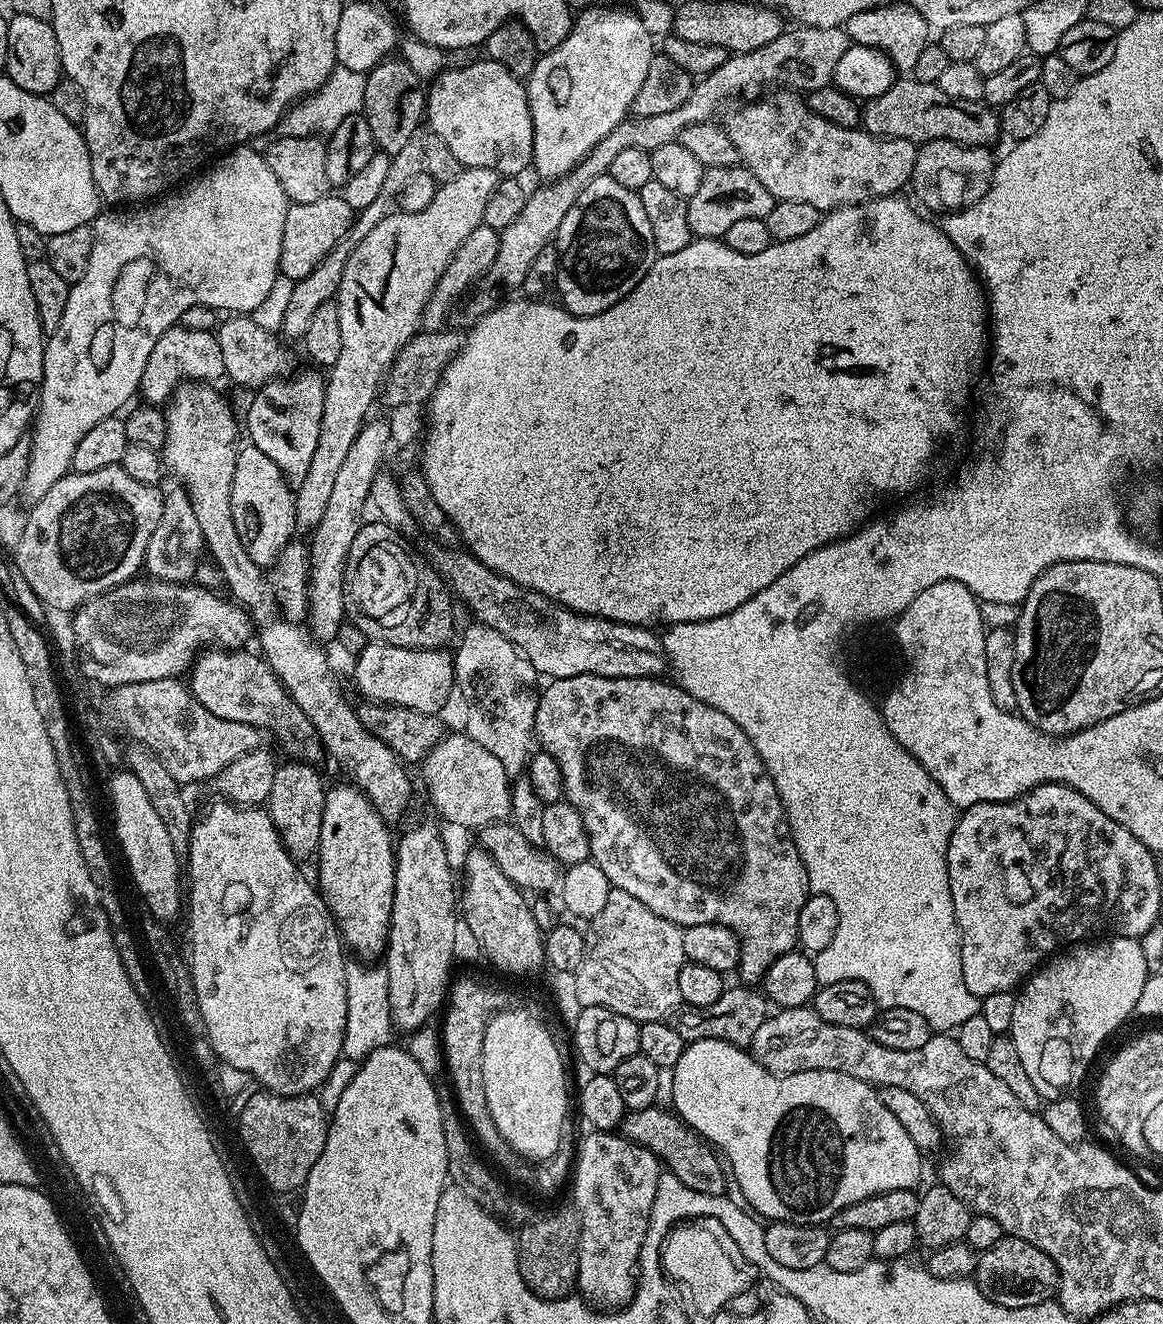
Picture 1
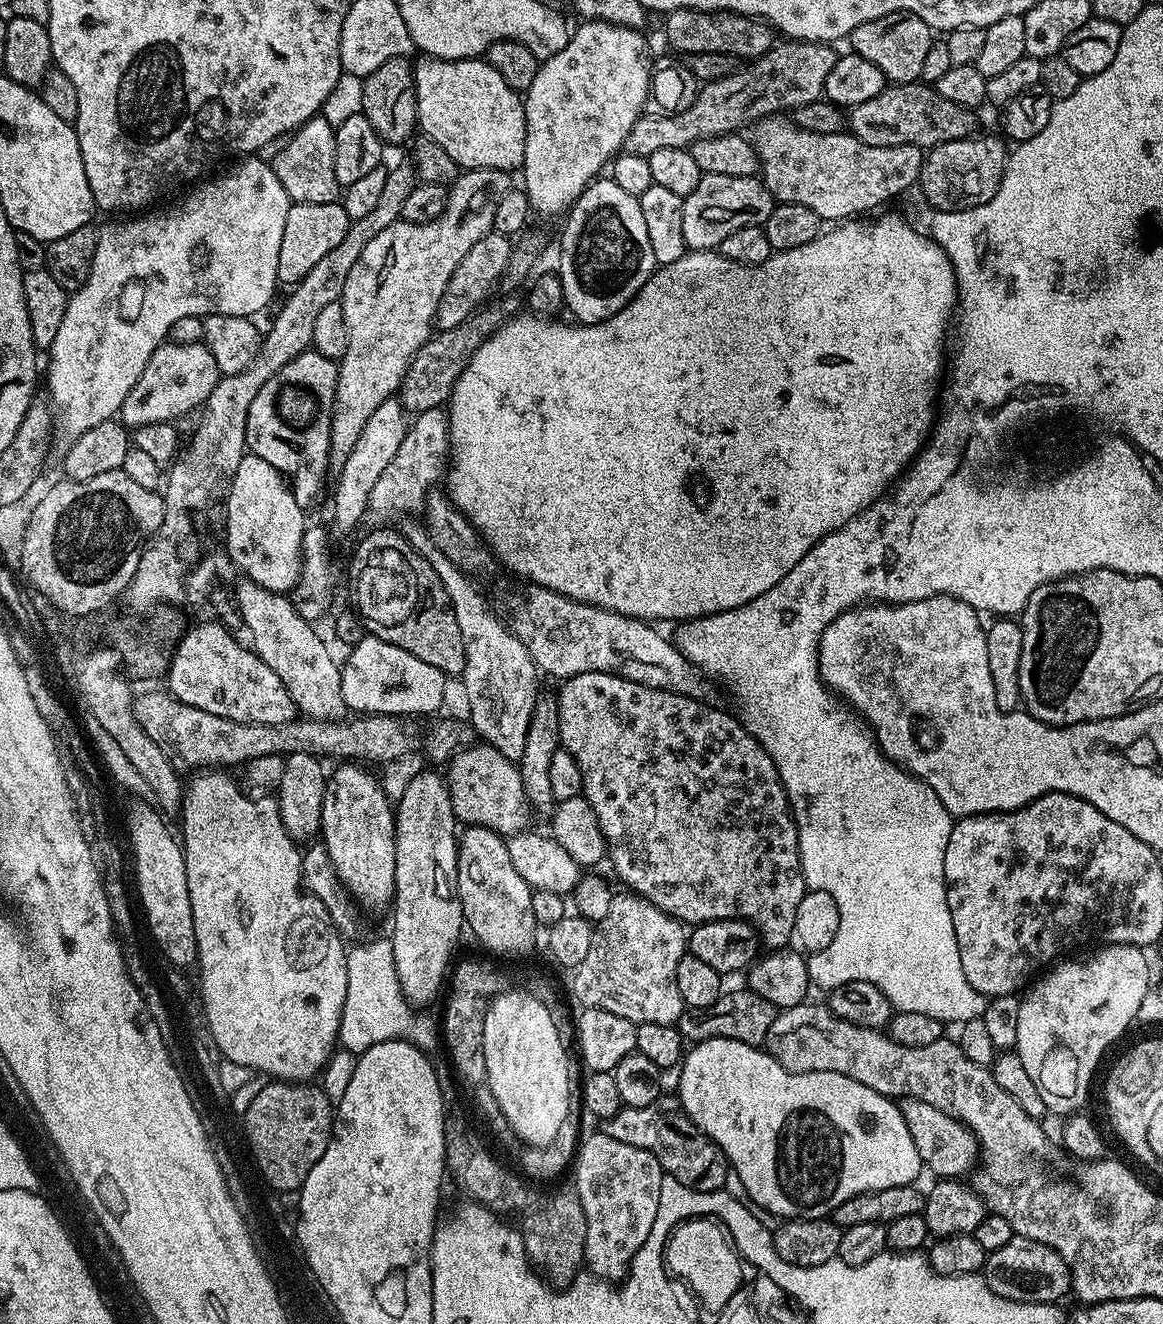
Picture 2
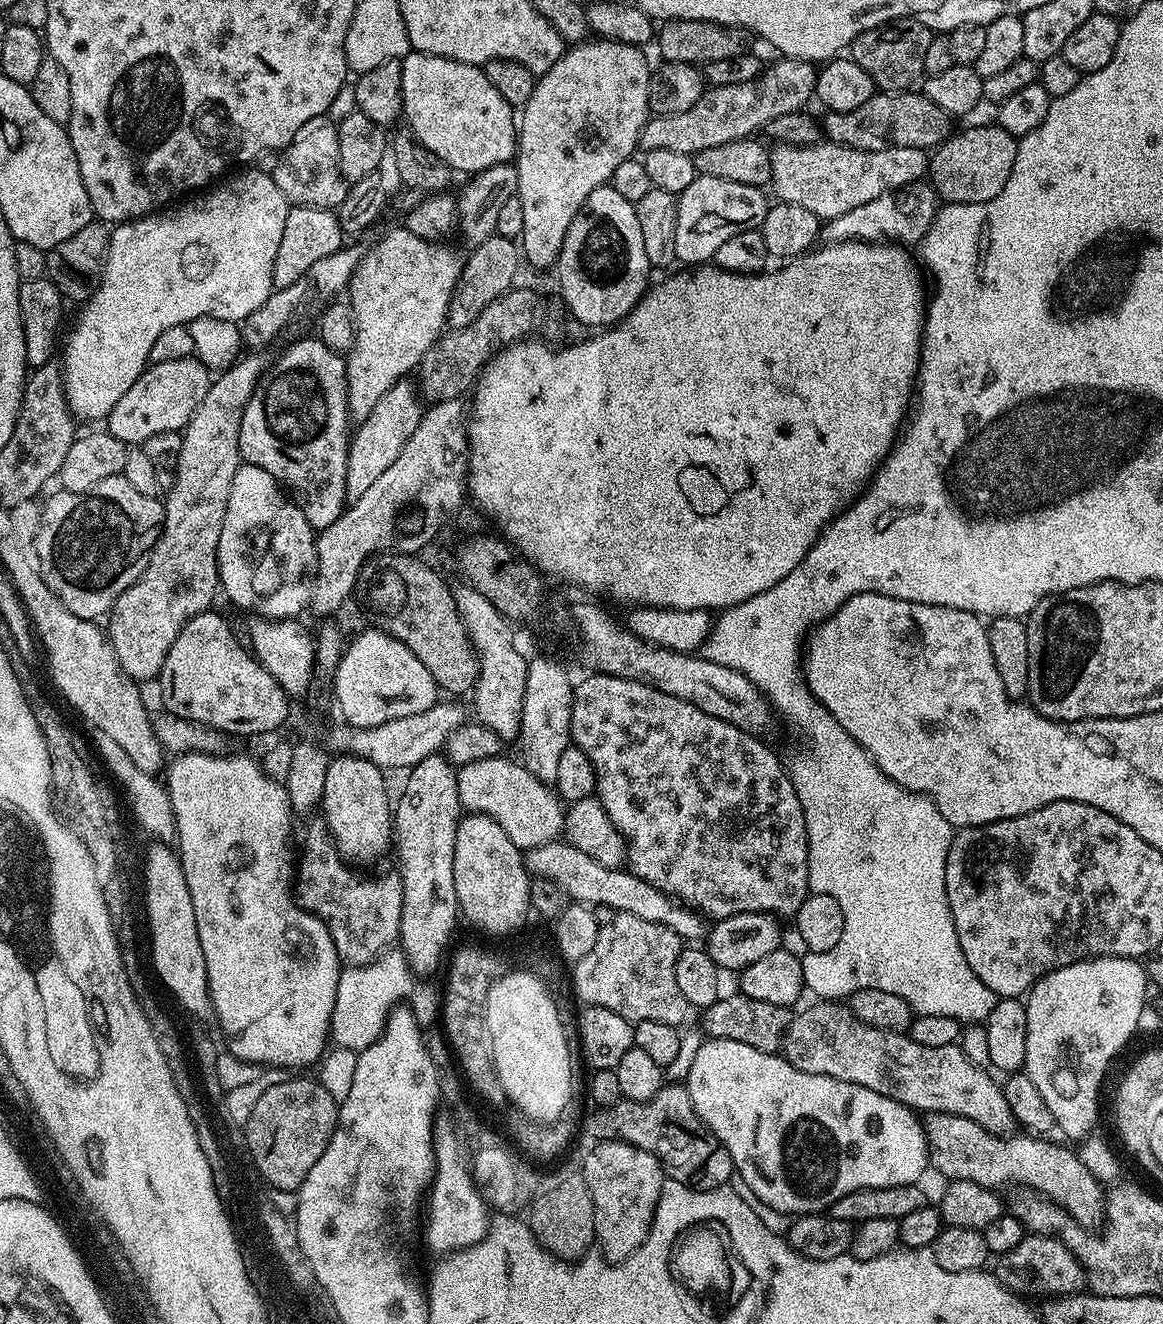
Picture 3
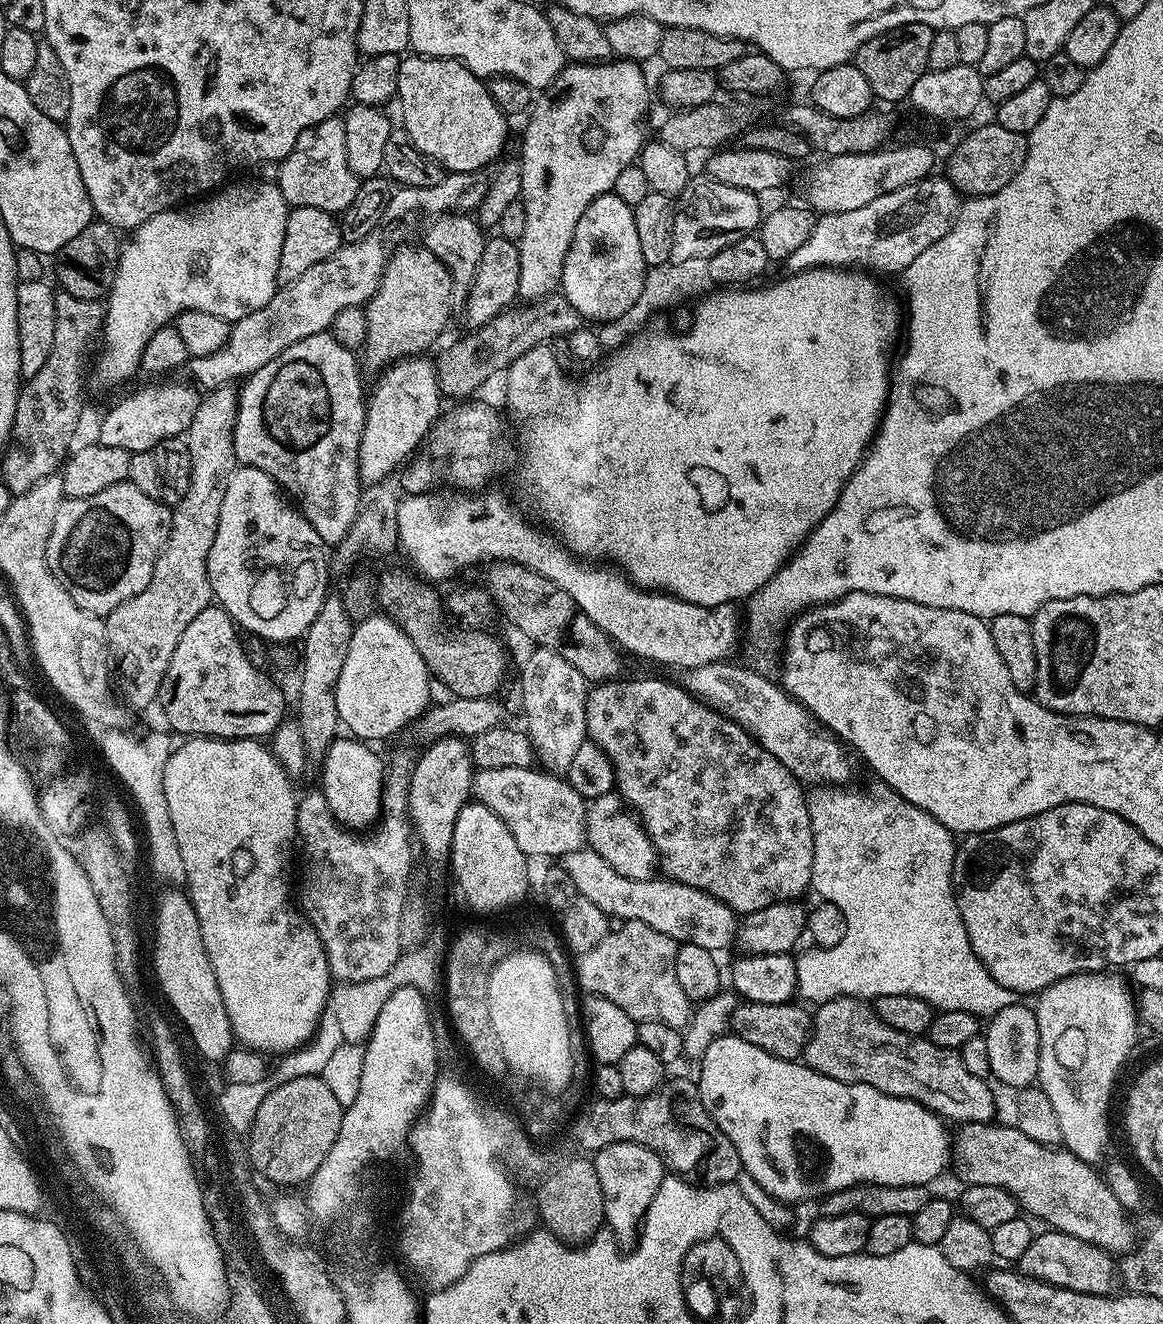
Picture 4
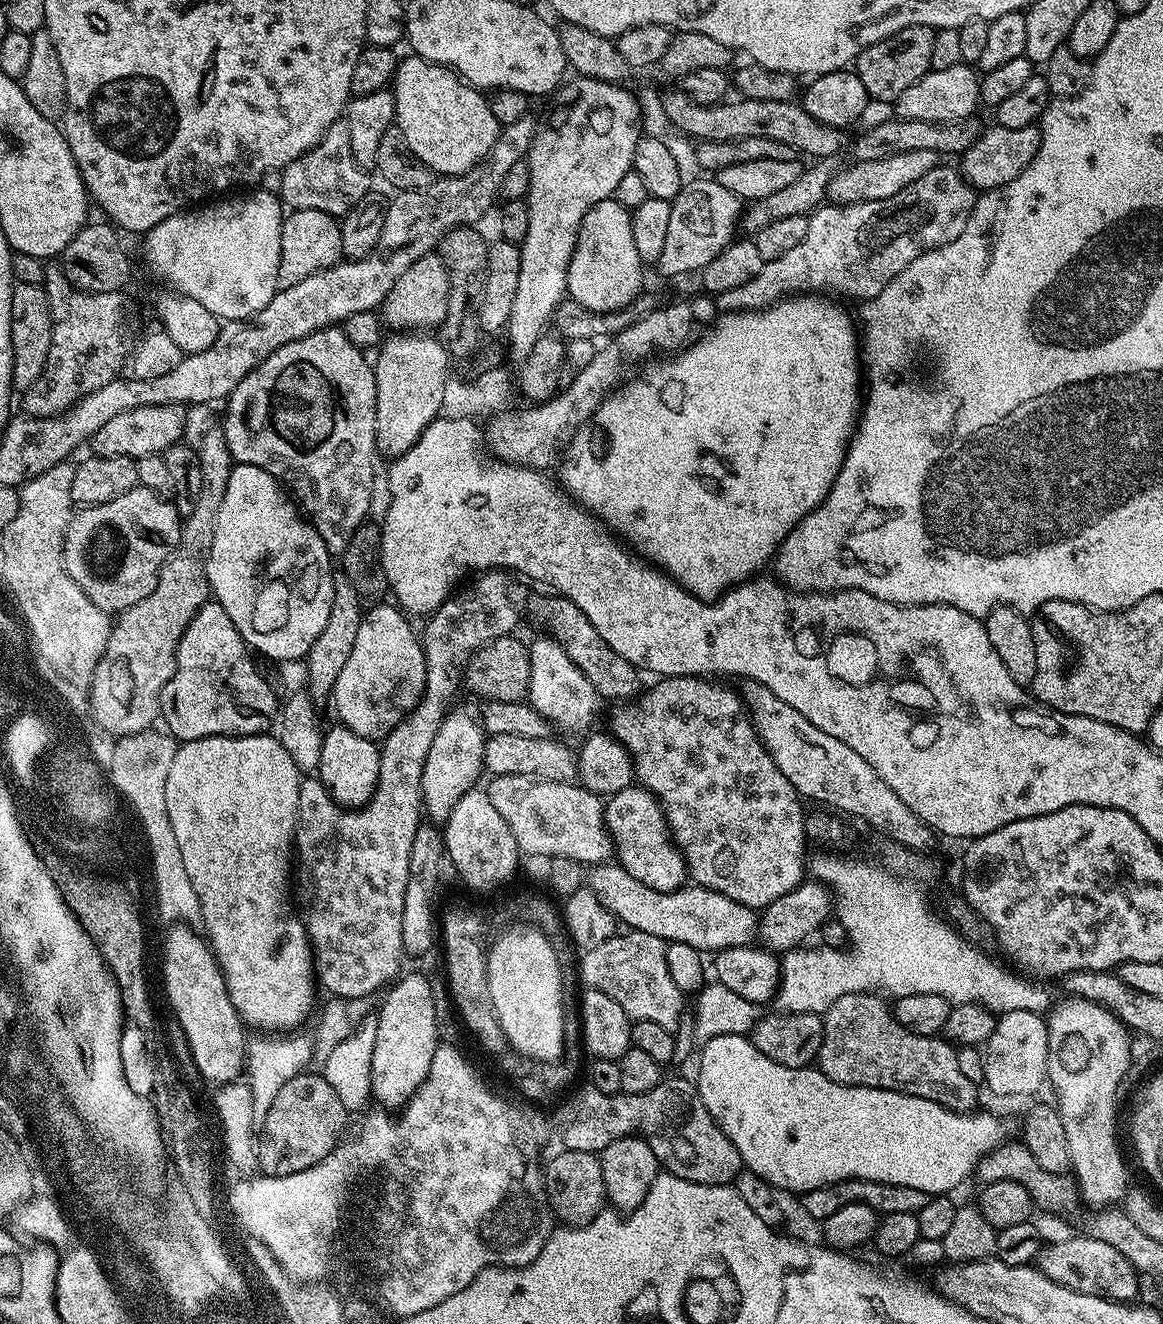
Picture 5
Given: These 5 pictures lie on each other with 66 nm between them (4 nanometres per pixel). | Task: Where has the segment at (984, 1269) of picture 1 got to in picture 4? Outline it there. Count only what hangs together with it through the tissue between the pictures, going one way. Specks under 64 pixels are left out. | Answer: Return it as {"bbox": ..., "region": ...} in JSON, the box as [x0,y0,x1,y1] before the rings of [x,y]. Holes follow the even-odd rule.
{"bbox":[1018,1230,1118,1296],"region":[[[1055,1230],[1037,1231],[1033,1235],[1026,1254],[1018,1261],[1019,1271],[1031,1278],[1075,1292],[1085,1292],[1091,1296],[1111,1296],[1118,1288],[1118,1264],[1114,1256],[1098,1246],[1090,1245],[1081,1238]]]}

